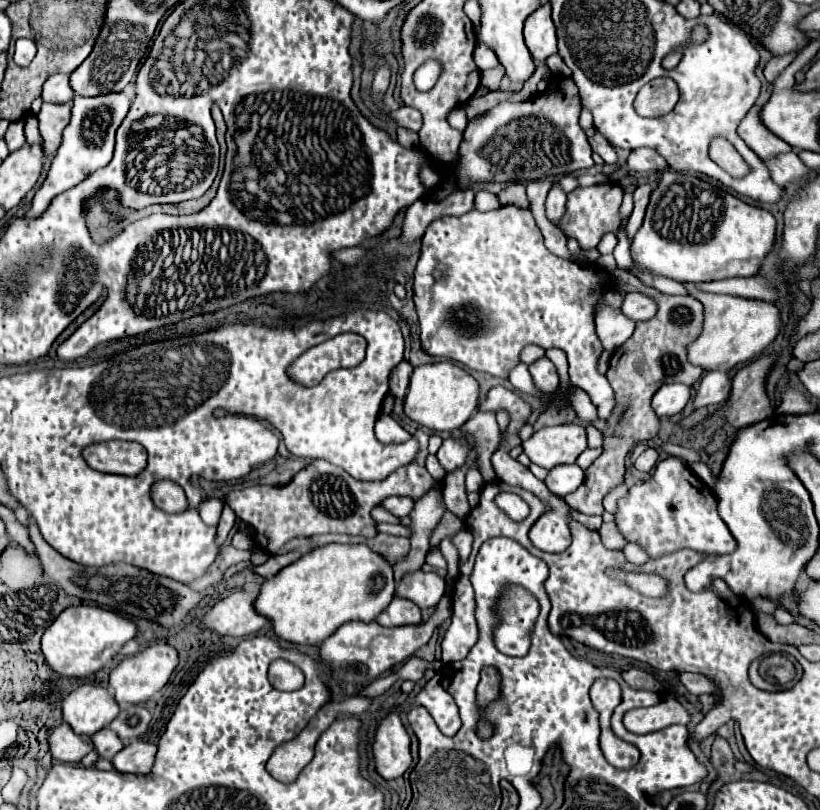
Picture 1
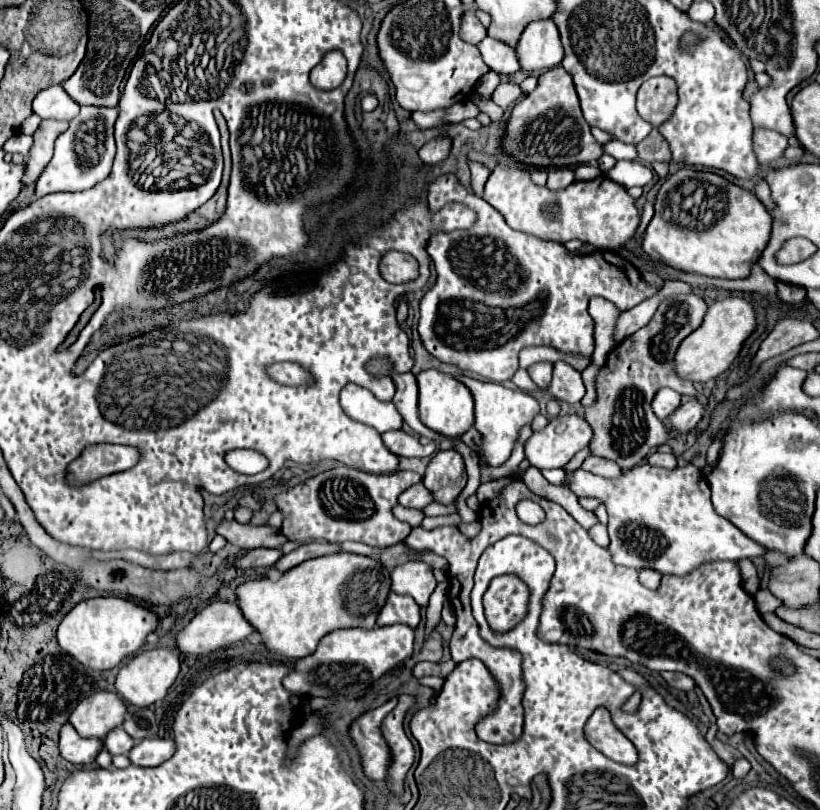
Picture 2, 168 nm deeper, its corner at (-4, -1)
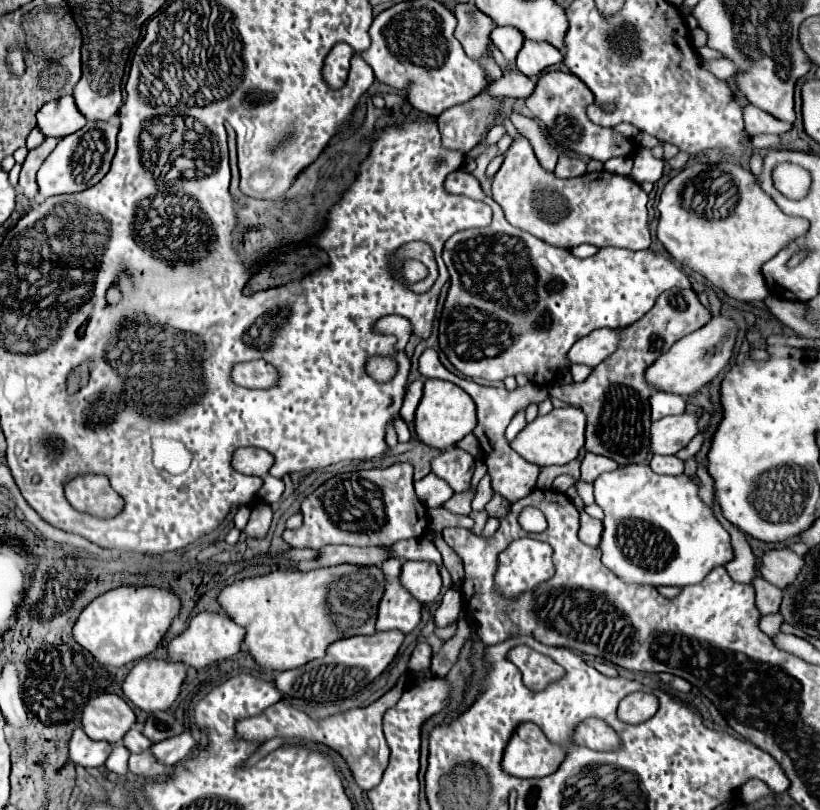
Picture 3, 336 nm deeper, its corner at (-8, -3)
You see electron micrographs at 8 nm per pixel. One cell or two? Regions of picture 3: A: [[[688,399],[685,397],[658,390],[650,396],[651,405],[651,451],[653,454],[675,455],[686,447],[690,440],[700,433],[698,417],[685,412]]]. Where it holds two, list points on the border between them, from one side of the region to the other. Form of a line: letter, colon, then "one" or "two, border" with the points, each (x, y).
A: two, border (684, 412), (669, 414), (653, 422)

